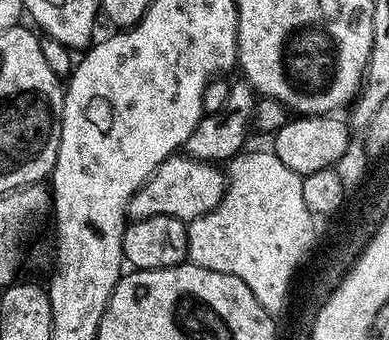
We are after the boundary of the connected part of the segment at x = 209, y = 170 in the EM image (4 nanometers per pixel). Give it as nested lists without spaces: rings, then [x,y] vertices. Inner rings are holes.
[[[178,153],[172,155],[131,197],[127,212],[130,220],[147,217],[175,217],[192,221],[211,213],[225,196],[227,186],[222,168],[216,163],[192,159],[190,155]]]

